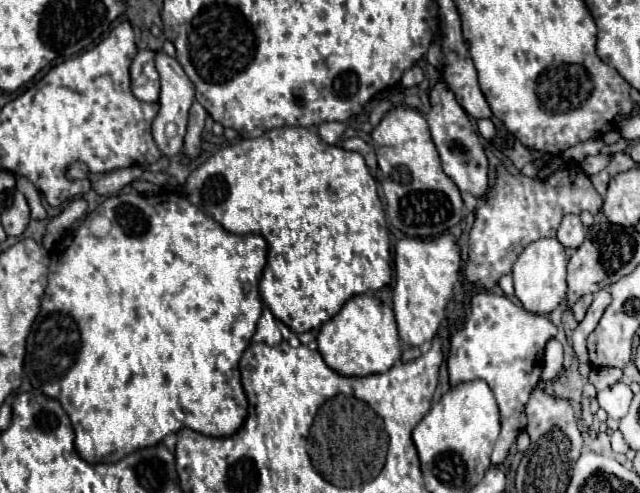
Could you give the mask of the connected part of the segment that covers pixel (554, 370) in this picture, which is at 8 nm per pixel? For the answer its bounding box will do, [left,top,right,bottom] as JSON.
[541,338,563,380]

